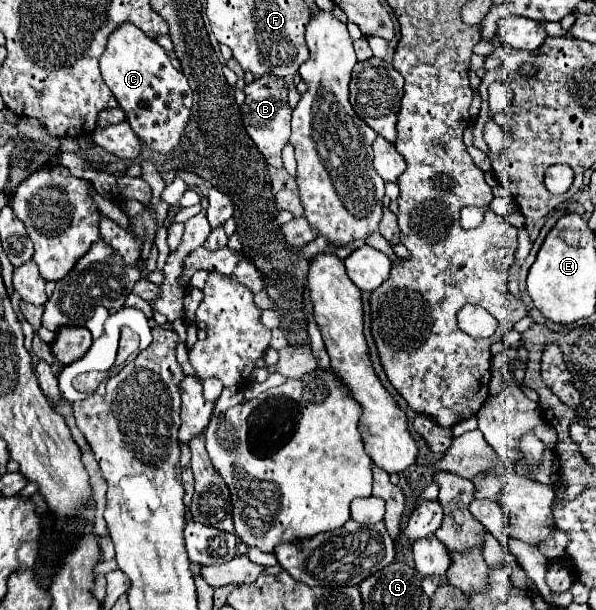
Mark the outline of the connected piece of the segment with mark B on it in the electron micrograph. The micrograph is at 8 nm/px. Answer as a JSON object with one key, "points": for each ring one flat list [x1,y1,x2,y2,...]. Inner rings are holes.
{"points":[[267,74,251,84,245,86,245,102,241,104,243,124,251,136,251,140,257,144,259,152,265,156,267,164,275,168,283,168,281,150,289,144,289,122,291,122,291,108,287,102,287,82,279,76]]}

